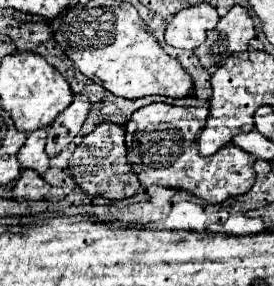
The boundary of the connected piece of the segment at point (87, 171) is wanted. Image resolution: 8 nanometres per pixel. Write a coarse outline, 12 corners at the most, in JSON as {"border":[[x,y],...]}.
{"border":[[97,124],[69,158],[85,194],[131,198],[141,188],[125,128]]}

